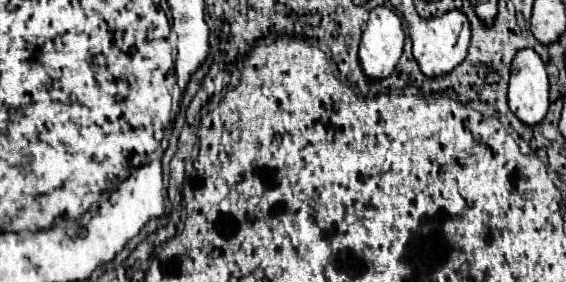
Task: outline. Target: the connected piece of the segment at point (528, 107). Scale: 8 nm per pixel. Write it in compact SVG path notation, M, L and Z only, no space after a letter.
M519 49L511 63L509 107L527 125L543 121L549 109L547 71L533 49Z

